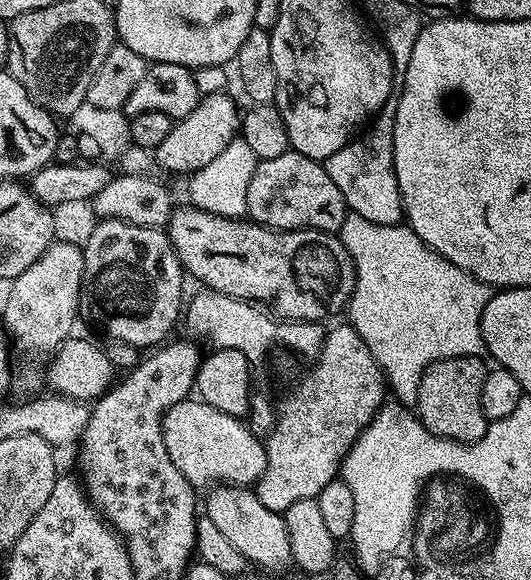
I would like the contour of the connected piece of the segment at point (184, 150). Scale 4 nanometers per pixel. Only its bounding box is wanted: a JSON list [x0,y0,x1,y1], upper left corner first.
[155,92,241,176]

